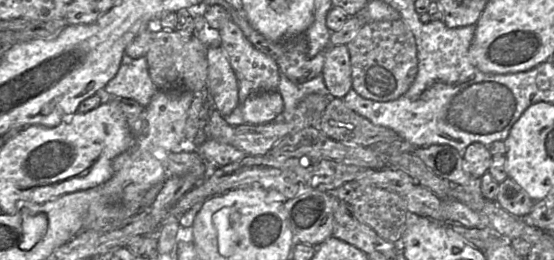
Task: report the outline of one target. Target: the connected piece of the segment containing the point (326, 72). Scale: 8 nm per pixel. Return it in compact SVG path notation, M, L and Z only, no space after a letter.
M347 45L329 47L322 76L331 98L343 99L352 89L351 61Z

